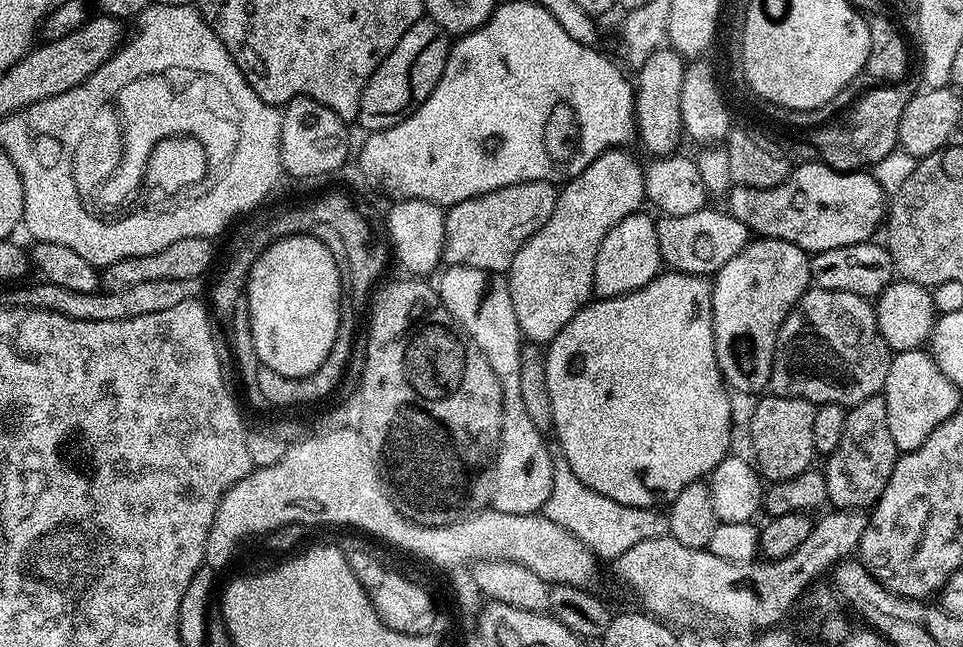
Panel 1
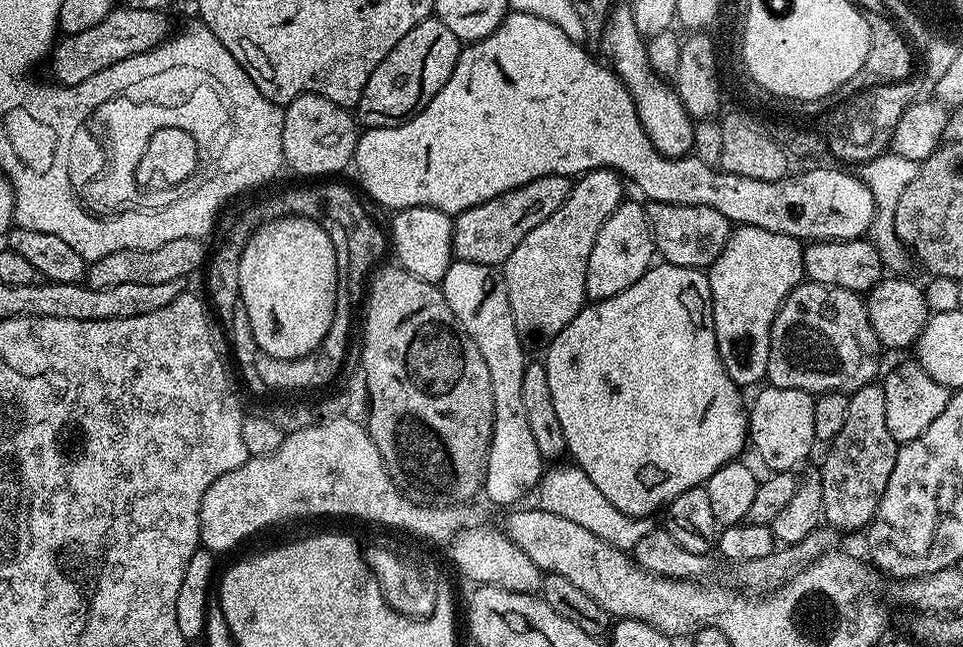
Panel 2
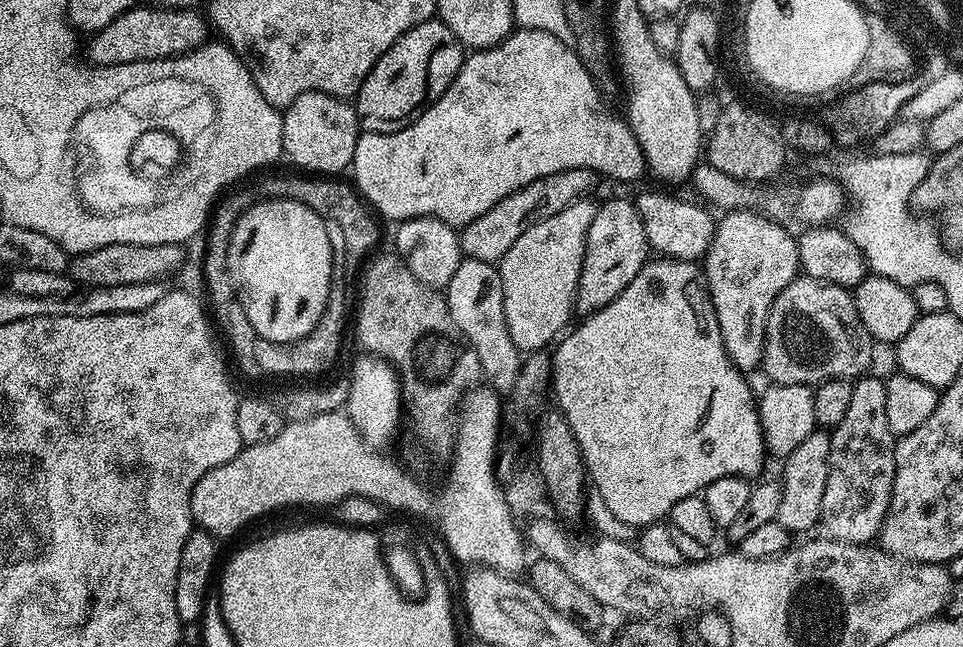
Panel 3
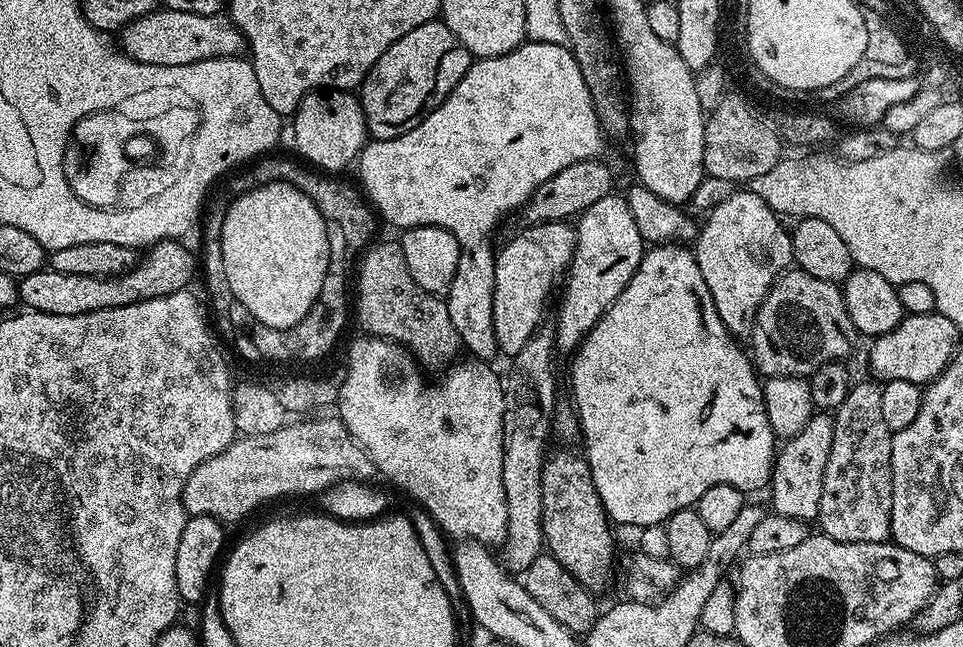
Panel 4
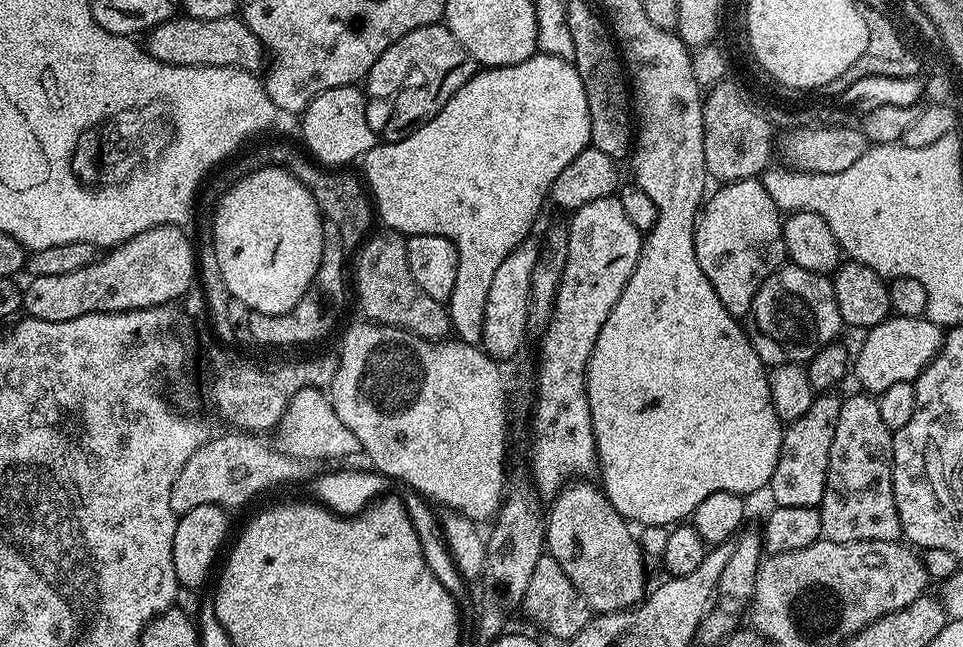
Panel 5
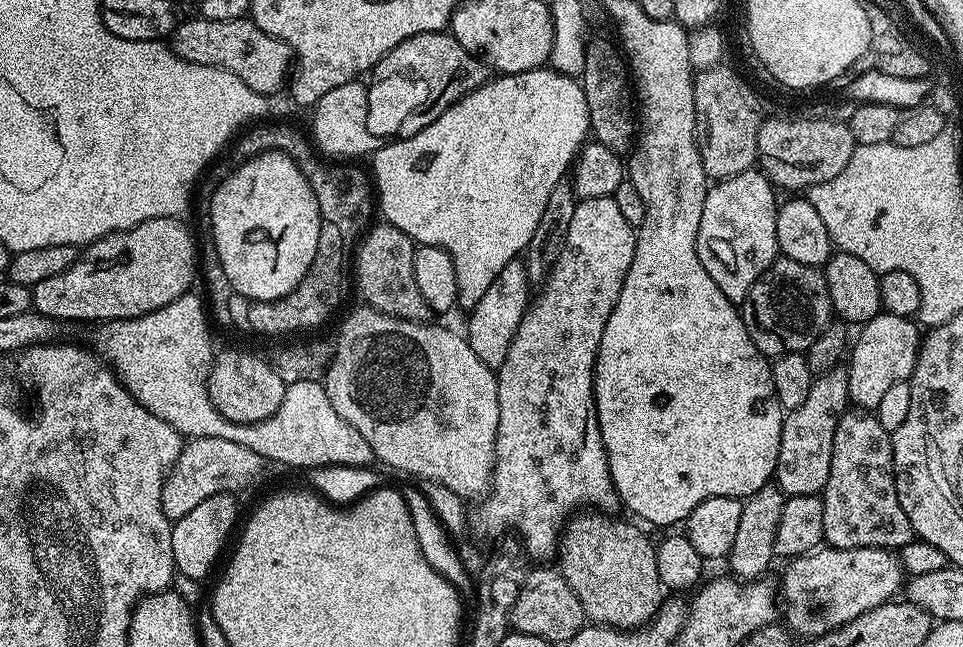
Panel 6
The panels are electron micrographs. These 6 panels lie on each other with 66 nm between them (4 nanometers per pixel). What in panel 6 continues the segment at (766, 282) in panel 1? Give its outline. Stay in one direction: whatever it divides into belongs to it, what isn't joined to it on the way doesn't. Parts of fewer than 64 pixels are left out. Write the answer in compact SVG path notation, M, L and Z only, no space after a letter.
M755 167L747 168L742 174L734 174L725 180L717 180L709 187L706 198L702 202L702 222L698 222L698 258L702 266L706 266L706 274L714 278L718 290L726 294L733 302L748 299L750 286L758 282L758 278L778 258L778 226L776 225L776 209L778 207L777 189L763 171Z

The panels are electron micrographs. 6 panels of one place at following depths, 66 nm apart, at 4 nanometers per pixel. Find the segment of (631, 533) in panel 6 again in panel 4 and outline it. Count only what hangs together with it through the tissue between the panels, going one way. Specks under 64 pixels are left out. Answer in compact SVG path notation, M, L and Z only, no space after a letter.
M579 451L576 452L556 452L553 456L551 453L544 461L544 469L540 475L544 542L550 555L562 562L562 566L566 566L566 570L570 570L570 574L574 574L580 584L589 590L597 590L596 588L606 587L612 576L612 563L616 560L616 540L612 537L613 525L598 498L587 459Z

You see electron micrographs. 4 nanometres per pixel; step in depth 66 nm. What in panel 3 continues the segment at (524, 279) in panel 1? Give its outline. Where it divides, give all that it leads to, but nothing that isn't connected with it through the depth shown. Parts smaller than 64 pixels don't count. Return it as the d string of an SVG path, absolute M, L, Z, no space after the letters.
M592 198L576 200L566 206L566 210L558 210L558 214L550 214L550 218L534 222L534 226L523 232L518 242L514 242L514 246L510 246L510 250L506 250L504 257L499 260L506 330L510 332L510 342L514 342L517 352L527 354L547 349L547 344L551 345L569 327L568 319L574 316L578 278L586 254L586 234L590 230L590 222L594 222L597 207L597 201L592 201Z

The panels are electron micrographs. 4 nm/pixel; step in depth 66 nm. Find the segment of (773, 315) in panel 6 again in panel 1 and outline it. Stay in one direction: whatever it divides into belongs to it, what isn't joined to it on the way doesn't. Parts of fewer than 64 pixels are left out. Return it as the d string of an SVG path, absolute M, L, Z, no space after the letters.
M809 287L782 322L770 370L768 388L773 396L793 396L811 404L841 404L845 410L866 398L883 393L886 370L890 370L893 353L878 330L875 307L865 297L838 290Z

